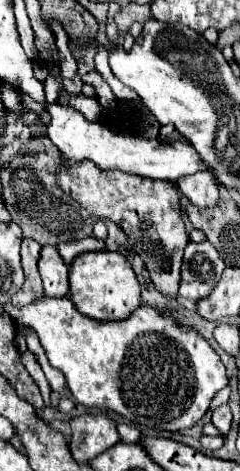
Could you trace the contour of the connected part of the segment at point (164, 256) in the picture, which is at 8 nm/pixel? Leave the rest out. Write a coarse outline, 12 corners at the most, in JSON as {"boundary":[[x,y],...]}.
{"boundary":[[93,162],[57,184],[115,222],[153,286],[177,298],[185,232],[179,192]]}

